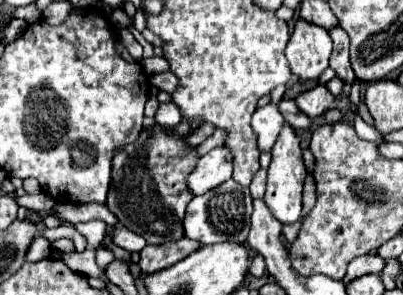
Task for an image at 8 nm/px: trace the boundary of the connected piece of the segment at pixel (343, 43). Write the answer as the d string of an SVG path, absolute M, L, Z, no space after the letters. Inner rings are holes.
M341 25L329 29L329 33L333 39L333 53L331 53L329 65L337 71L337 77L341 77L347 83L353 83L355 73L353 73L351 61L349 61L349 35Z

